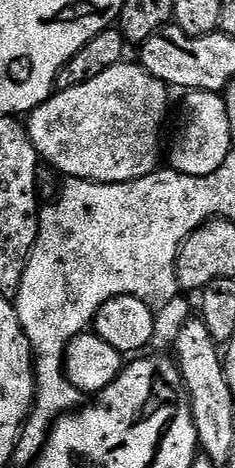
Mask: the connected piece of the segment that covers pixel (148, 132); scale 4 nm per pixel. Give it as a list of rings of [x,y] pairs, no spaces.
[[[122,62],[111,66],[111,70],[103,70],[103,74],[91,78],[91,82],[83,82],[79,86],[71,86],[71,90],[63,90],[62,92],[54,91],[49,97],[27,116],[27,131],[31,142],[35,146],[38,157],[48,167],[56,170],[62,177],[89,180],[91,183],[129,183],[132,180],[138,180],[144,176],[149,176],[152,172],[156,172],[163,160],[163,148],[161,152],[161,131],[165,128],[165,119],[169,116],[169,92],[170,85],[164,84],[159,78],[155,78],[148,70],[141,67],[140,63]]]

